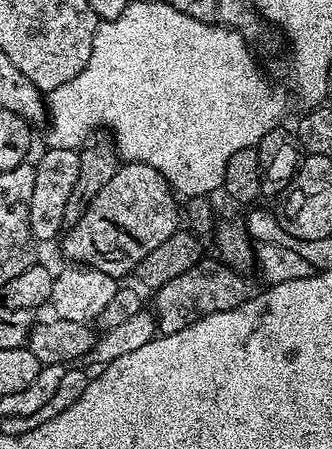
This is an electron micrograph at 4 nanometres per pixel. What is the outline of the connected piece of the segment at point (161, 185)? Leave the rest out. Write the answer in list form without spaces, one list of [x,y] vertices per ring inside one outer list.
[[[137,161],[121,164],[110,183],[94,195],[82,219],[63,234],[67,260],[106,271],[106,275],[117,279],[123,278],[123,273],[131,274],[154,247],[166,243],[181,228],[182,209],[176,201],[177,194],[157,169]]]

